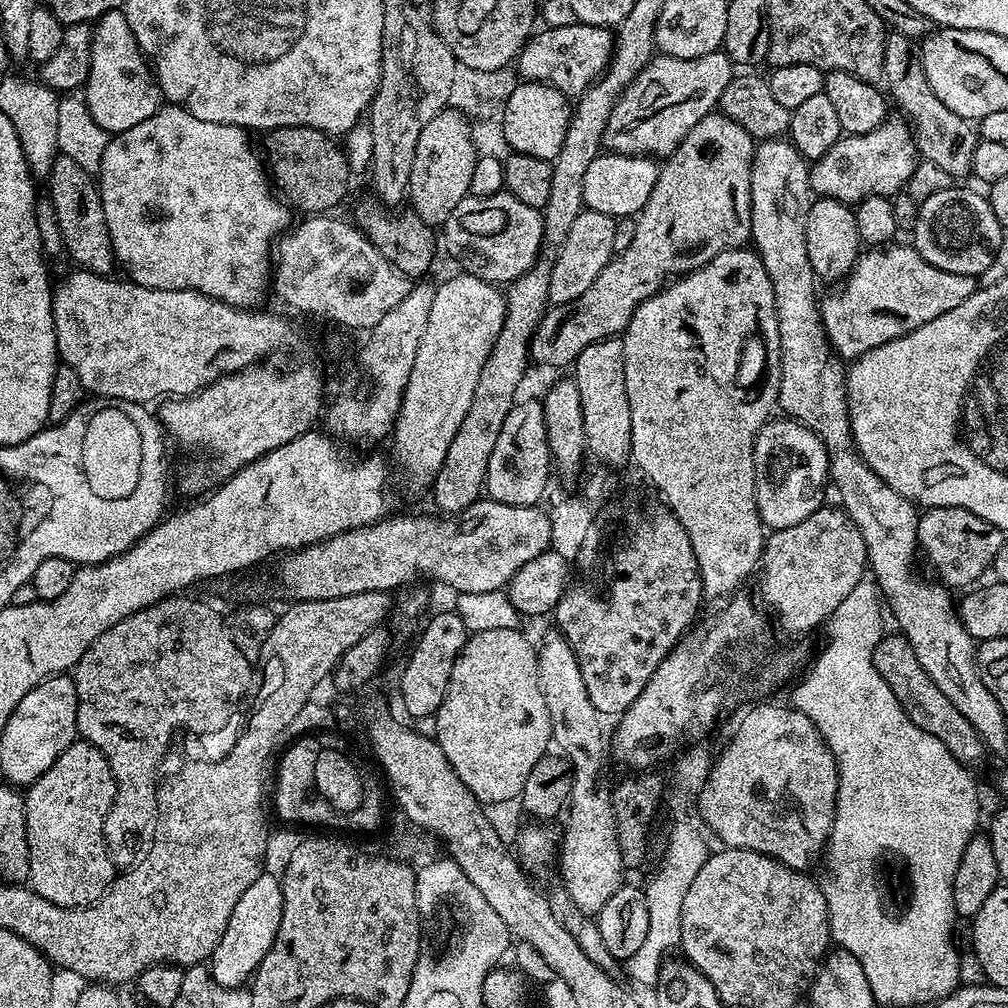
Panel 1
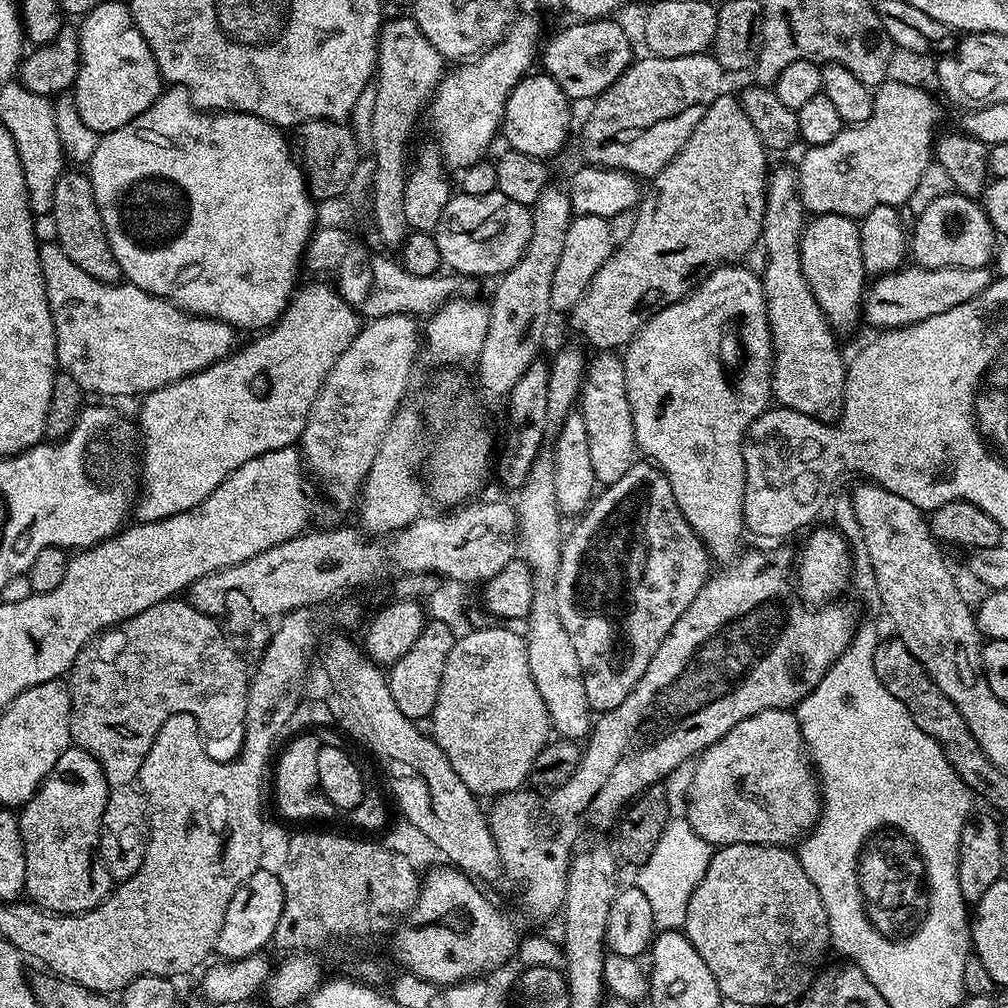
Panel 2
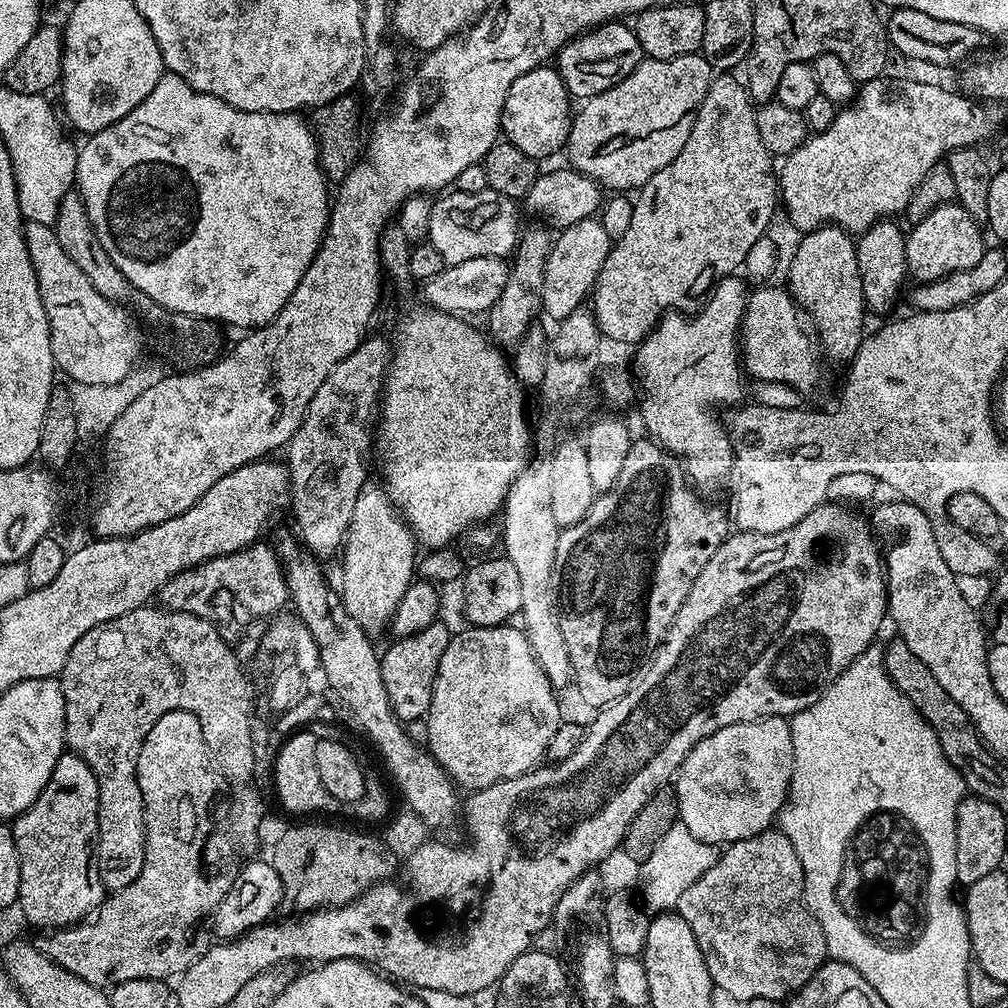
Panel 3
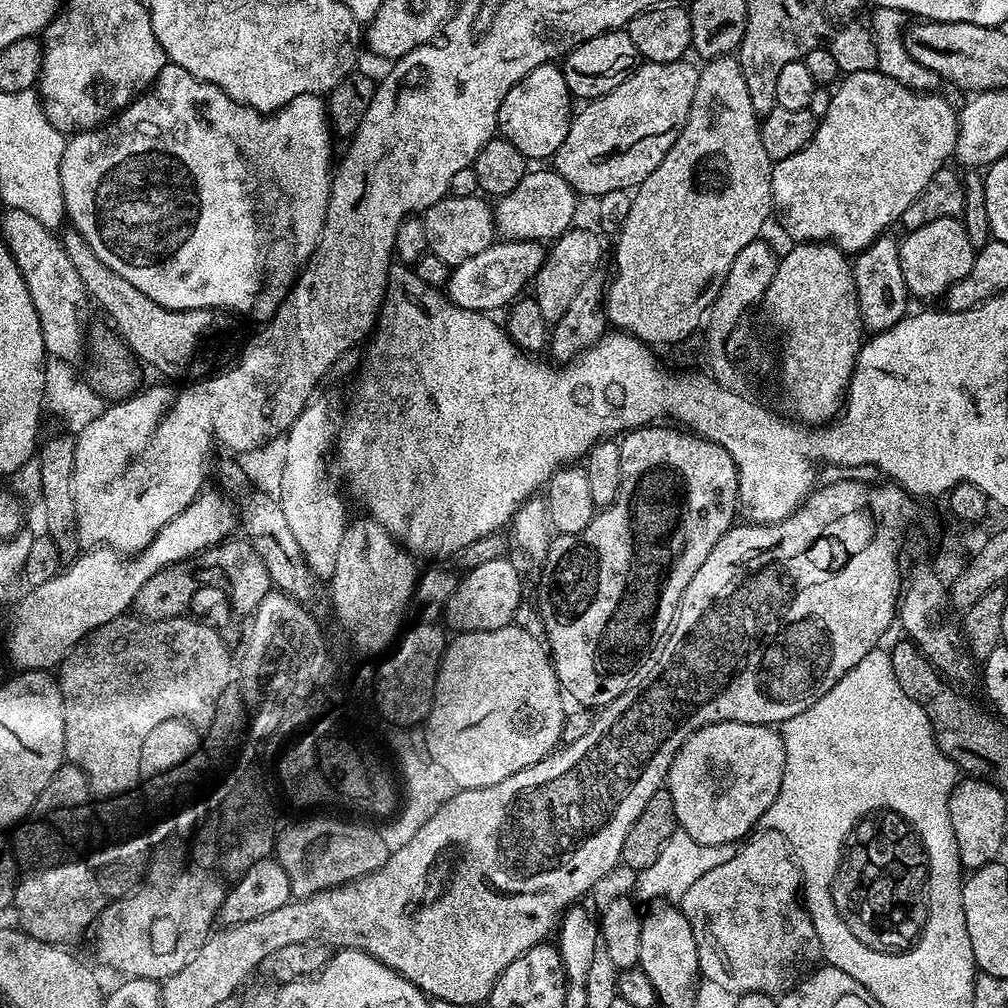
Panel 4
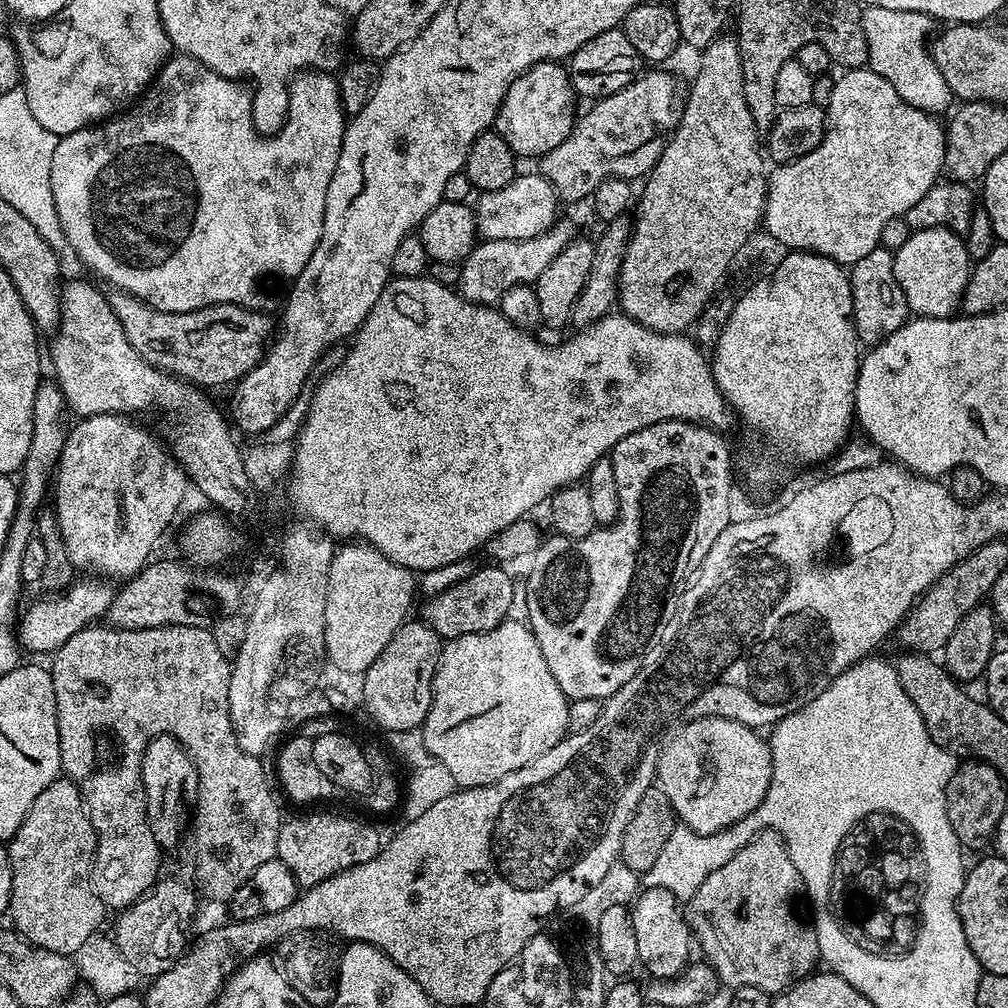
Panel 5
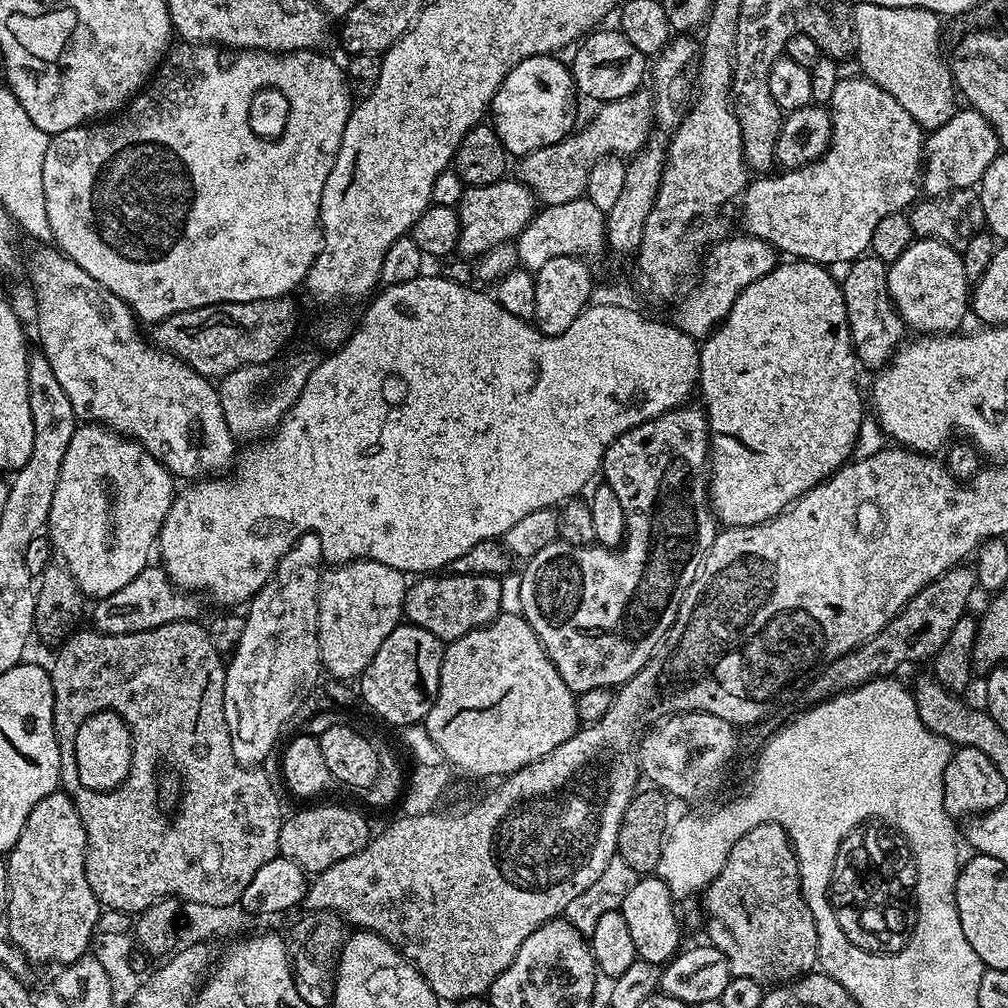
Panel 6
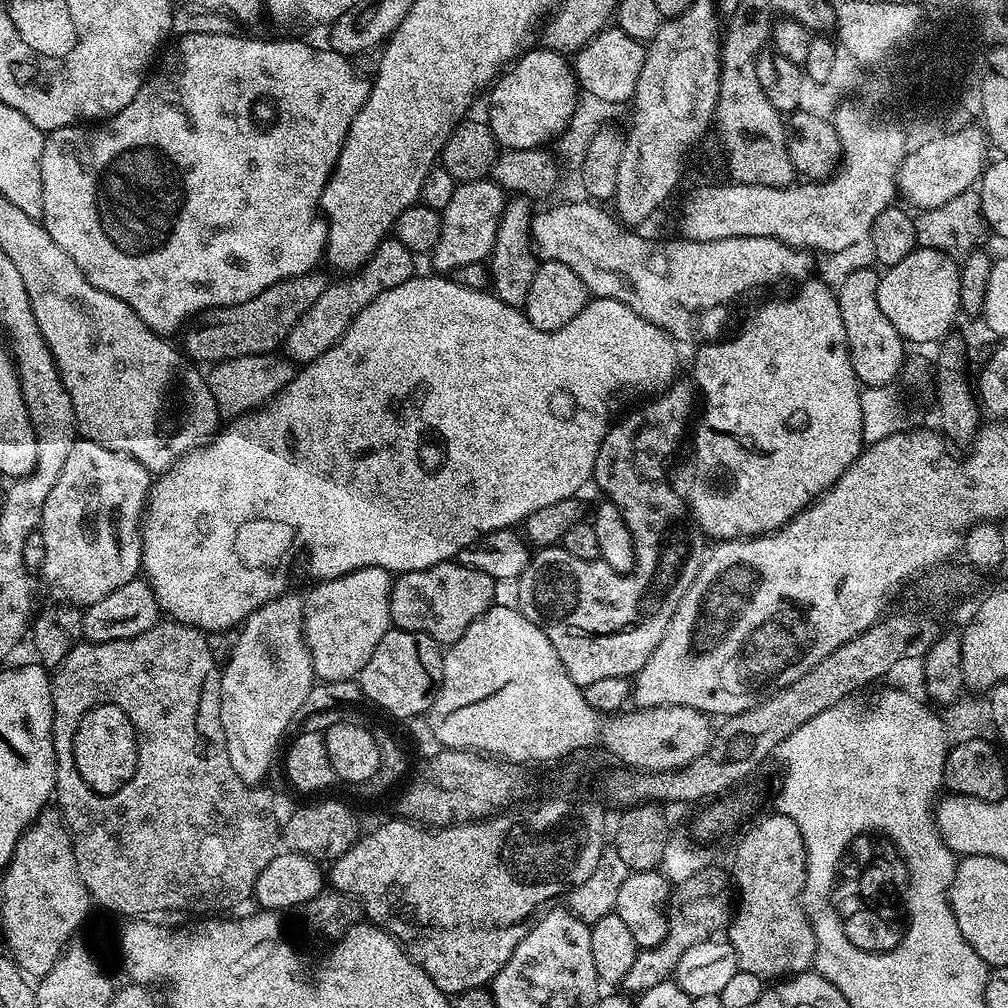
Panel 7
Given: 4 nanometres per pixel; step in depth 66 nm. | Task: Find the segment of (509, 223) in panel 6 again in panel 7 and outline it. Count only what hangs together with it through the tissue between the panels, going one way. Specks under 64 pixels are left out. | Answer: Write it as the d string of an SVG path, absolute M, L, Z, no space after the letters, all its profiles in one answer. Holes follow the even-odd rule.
M465 180L457 183L454 198L450 198L450 206L443 210L442 234L436 247L430 253L430 259L437 273L452 274L456 269L471 264L487 261L492 254L496 242L496 232L500 221L504 219L506 192L495 180Z

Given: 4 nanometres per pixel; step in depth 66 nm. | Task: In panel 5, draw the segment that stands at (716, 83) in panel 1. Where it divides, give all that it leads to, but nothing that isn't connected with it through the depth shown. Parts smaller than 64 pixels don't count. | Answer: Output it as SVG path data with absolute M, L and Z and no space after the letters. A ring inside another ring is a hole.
M647 72L622 90L599 97L590 114L577 119L570 130L570 138L539 157L539 175L552 183L561 201L584 200L587 196L589 199L604 180L604 160L636 148L654 130L656 134L664 130L676 131L684 113L685 85L680 85L668 72Z

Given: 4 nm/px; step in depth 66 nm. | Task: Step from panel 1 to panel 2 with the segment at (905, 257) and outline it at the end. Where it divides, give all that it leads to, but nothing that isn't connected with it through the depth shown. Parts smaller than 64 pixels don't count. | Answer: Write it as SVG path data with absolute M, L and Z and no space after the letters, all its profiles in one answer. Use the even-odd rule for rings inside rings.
M901 266L883 276L875 277L867 289L862 305L862 316L865 321L876 327L876 330L904 328L907 324L922 322L942 314L945 310L954 310L962 302L970 302L982 290L992 284L994 272L991 267L983 268L922 268L919 266Z

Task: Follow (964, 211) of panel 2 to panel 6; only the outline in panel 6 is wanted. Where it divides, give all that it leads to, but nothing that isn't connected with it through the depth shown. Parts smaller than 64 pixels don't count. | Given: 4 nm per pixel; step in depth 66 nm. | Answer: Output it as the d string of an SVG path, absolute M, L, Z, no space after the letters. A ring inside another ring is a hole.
M916 238L902 256L888 264L888 289L890 298L896 307L896 313L902 317L905 325L916 334L952 334L970 312L970 281L966 274L966 266L962 266L962 258L957 249L946 242L937 240L921 240Z

